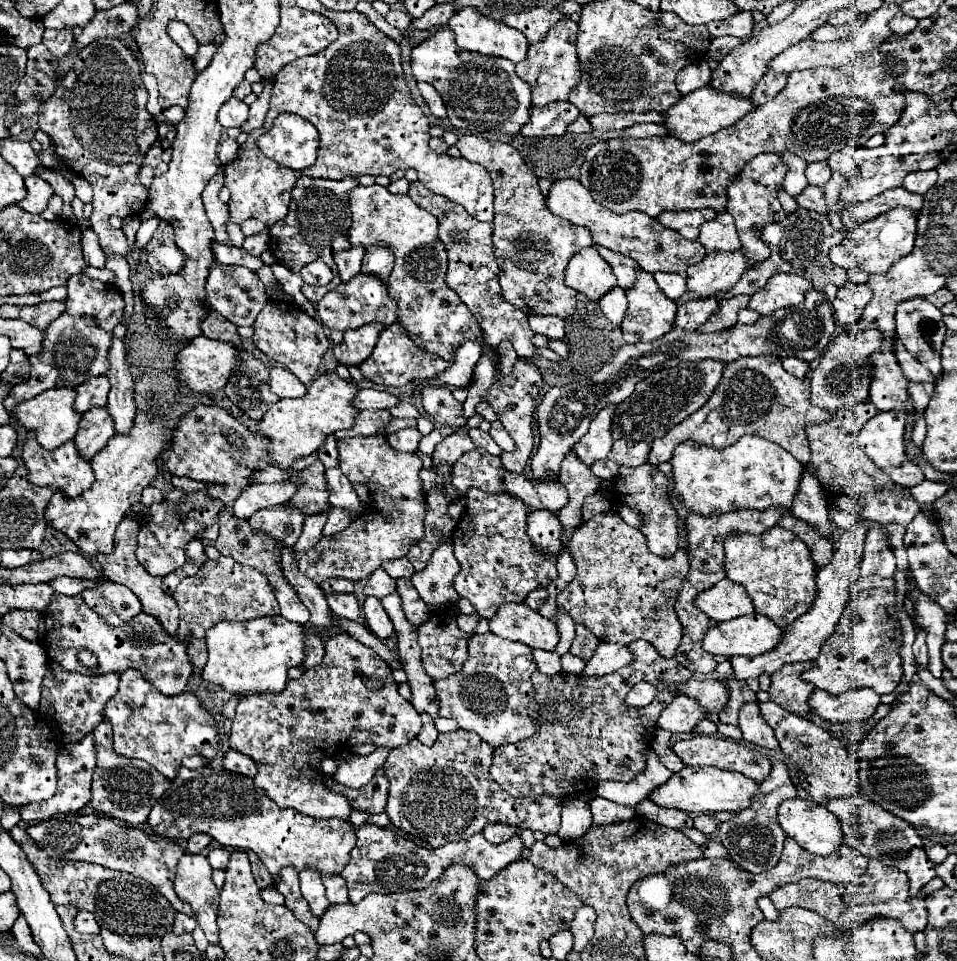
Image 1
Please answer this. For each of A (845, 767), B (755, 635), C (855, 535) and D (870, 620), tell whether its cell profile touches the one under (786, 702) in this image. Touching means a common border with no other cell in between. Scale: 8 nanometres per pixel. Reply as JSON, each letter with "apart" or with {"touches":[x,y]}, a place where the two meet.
{"A":{"touches":[788,711]},"B":"apart","C":{"touches":[789,663]},"D":{"touches":[807,681]}}

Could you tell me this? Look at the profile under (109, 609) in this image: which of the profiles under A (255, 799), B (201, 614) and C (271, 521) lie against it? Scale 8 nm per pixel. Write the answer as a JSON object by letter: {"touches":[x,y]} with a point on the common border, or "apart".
{"A":"apart","B":"apart","C":"apart"}

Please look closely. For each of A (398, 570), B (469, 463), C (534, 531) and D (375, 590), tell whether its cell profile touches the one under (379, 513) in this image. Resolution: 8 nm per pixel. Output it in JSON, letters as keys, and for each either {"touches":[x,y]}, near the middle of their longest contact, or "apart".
{"A":{"touches":[392,559]},"B":"apart","C":"apart","D":{"touches":[373,571]}}

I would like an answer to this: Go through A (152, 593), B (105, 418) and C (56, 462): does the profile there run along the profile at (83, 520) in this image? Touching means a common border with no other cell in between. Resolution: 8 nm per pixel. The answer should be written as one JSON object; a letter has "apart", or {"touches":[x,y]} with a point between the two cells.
{"A":{"touches":[113,540]},"B":{"touches":[102,449]},"C":{"touches":[84,490]}}

